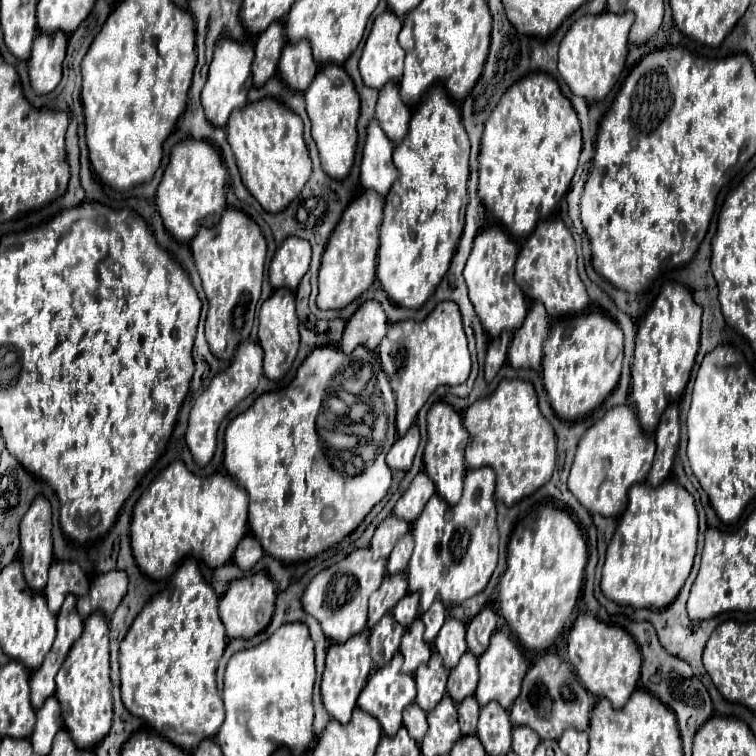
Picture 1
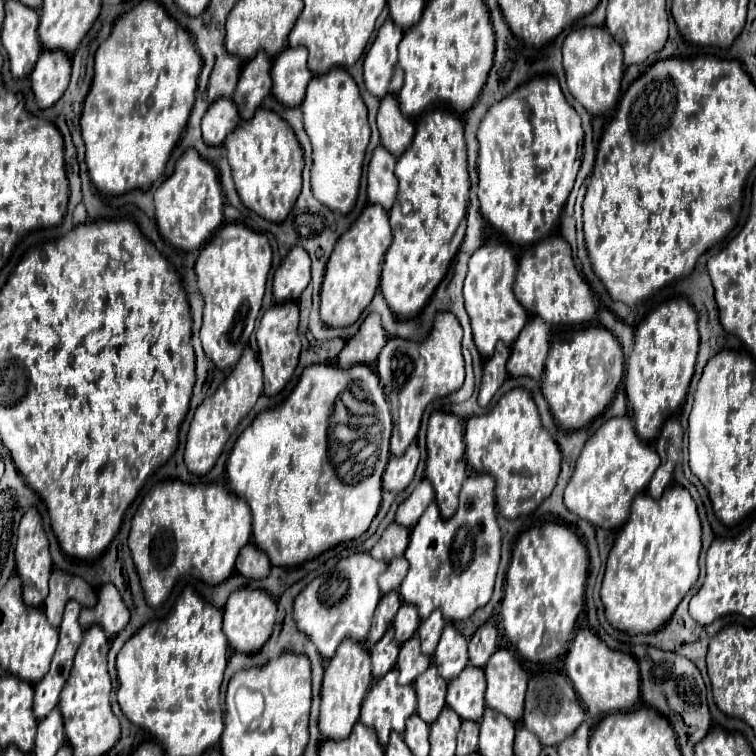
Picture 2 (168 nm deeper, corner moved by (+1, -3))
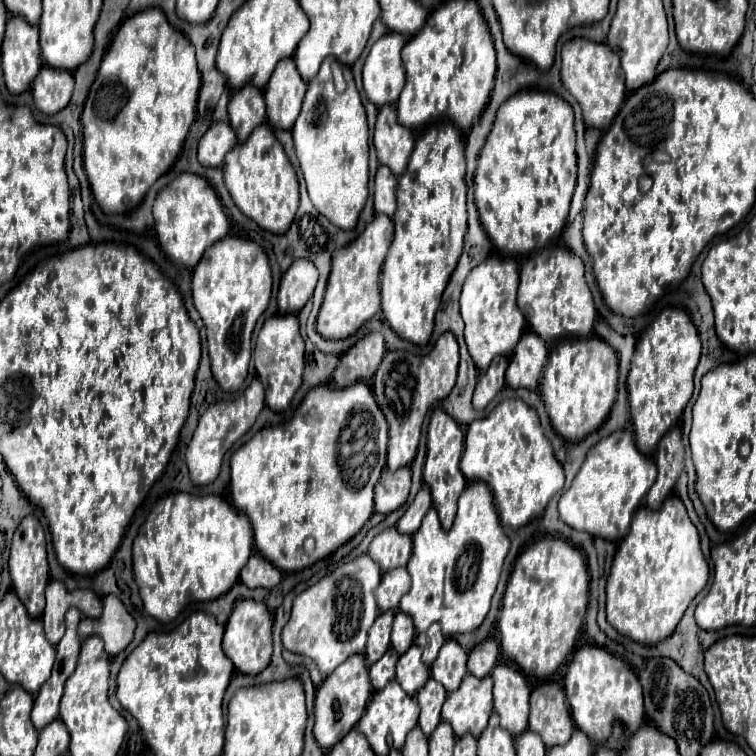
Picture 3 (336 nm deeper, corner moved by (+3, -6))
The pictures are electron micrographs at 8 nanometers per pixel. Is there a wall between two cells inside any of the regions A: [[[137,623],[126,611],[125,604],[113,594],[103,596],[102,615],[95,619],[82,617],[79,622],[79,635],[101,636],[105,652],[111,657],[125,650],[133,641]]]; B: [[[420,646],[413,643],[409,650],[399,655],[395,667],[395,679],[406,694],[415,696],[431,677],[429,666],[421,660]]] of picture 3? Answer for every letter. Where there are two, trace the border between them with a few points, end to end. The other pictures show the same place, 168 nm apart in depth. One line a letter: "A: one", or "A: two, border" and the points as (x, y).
A: one
B: one

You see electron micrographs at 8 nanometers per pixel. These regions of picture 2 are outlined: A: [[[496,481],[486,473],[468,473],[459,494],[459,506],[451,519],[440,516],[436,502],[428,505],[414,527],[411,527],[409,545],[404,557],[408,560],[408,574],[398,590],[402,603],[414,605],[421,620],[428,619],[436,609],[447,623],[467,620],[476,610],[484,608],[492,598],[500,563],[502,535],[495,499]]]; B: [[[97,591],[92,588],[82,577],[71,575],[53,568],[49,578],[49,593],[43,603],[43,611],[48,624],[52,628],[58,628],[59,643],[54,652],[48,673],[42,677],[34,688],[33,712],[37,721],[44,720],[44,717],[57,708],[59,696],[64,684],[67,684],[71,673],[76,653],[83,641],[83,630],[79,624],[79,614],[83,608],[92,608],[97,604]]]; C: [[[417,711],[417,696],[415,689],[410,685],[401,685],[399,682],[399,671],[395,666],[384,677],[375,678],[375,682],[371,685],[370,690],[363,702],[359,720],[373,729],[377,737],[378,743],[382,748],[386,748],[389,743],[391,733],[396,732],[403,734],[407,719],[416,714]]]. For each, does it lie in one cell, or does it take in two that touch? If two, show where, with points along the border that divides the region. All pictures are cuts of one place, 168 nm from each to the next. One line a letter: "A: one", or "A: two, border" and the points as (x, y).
A: one
B: two, border (83, 607), (75, 599), (71, 599), (65, 605), (58, 628)
C: one

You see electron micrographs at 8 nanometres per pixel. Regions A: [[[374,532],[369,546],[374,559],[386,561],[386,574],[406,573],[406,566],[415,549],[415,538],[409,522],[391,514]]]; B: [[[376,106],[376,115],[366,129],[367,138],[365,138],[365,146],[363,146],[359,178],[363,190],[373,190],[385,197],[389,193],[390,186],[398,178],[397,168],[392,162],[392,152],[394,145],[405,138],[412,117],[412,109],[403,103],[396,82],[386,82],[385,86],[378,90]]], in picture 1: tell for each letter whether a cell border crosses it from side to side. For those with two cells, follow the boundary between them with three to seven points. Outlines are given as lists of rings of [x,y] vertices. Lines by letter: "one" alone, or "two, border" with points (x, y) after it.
A: two, border (410, 527), (392, 547), (386, 561)
B: two, border (374, 116), (382, 131), (394, 144)

